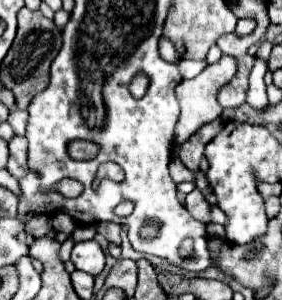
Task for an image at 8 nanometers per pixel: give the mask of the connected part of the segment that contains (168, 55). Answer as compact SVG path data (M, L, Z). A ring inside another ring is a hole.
M162 36L160 38L158 47L159 54L164 60L168 62L174 62L180 58L176 48L173 46L173 43L168 38Z

